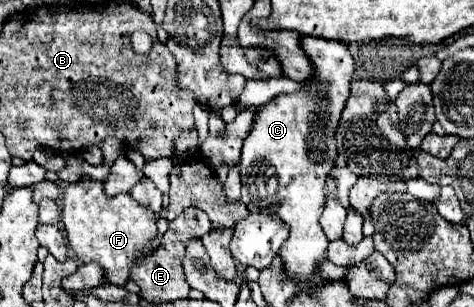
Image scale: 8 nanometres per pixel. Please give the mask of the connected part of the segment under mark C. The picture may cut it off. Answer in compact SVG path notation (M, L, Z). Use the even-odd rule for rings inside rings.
M301 37L301 47L303 47L307 59L311 61L313 75L301 83L303 87L299 91L281 93L281 95L273 97L269 103L257 107L255 117L253 117L253 127L251 127L247 139L243 141L239 171L241 171L241 183L243 183L241 201L251 211L273 211L279 219L283 219L291 227L291 235L279 251L283 257L287 275L297 277L299 281L311 283L315 269L325 259L327 245L329 245L329 241L319 225L319 217L321 217L323 205L325 205L325 179L337 159L337 153L339 153L337 143L335 143L335 133L337 133L341 111L343 111L345 101L349 97L349 83L353 79L355 61L353 61L349 49L337 41Z

